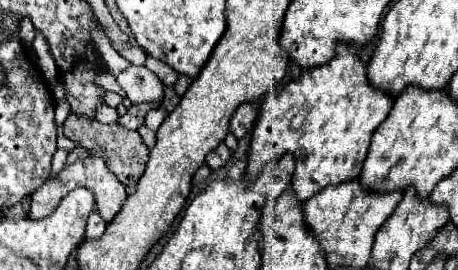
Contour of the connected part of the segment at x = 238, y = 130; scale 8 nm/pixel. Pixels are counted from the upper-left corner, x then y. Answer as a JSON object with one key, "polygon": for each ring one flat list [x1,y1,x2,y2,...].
{"polygon":[[243,103,243,105,237,107,237,111,233,113,233,117,231,117,231,125,229,125,229,131,231,131,237,139,241,139,245,133,251,131,255,119,257,119,257,111,253,109,253,105]]}

